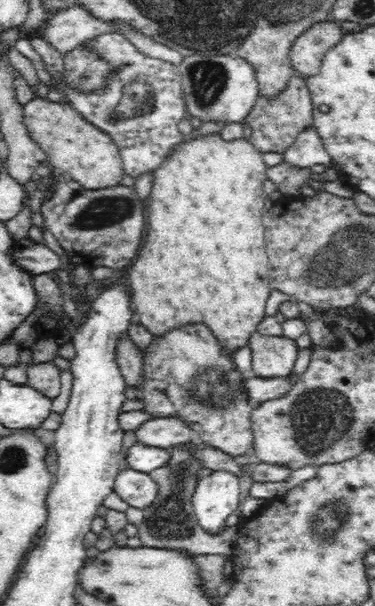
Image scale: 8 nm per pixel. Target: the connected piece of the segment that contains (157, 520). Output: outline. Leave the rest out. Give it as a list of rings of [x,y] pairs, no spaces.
[[[188,442],[178,446],[166,448],[168,462],[162,464],[164,473],[152,471],[152,479],[158,486],[155,500],[143,510],[143,520],[137,525],[137,536],[144,547],[156,549],[185,550],[195,555],[226,555],[235,550],[236,541],[239,539],[238,526],[226,527],[220,535],[208,535],[194,516],[191,499],[195,491],[195,485],[199,481],[200,469],[203,463],[195,455],[195,447],[200,449],[199,443]]]

